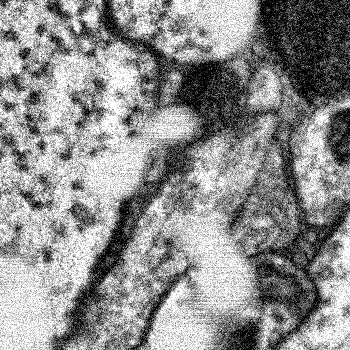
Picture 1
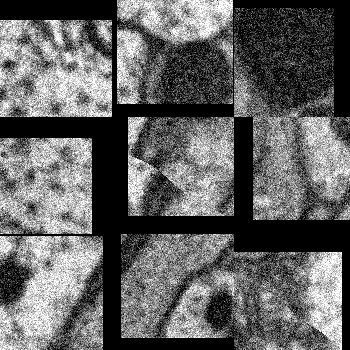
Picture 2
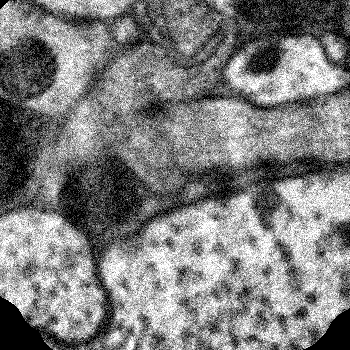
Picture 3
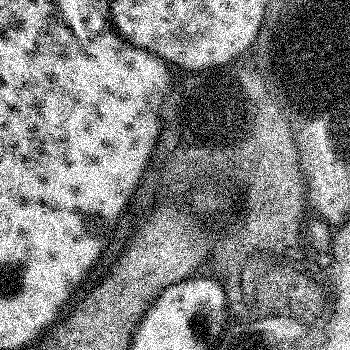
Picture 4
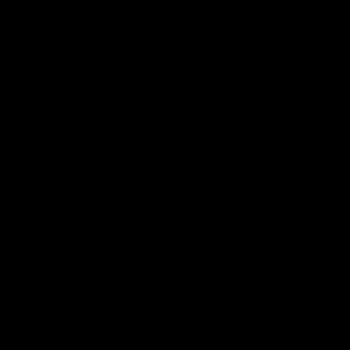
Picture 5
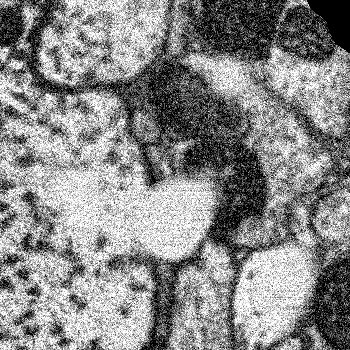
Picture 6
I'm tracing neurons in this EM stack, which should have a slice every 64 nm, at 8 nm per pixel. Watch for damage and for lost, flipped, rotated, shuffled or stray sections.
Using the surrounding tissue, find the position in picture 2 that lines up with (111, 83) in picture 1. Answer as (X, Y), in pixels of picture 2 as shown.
(92, 95)

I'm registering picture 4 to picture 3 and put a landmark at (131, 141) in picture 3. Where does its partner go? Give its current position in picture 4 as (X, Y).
(229, 165)

